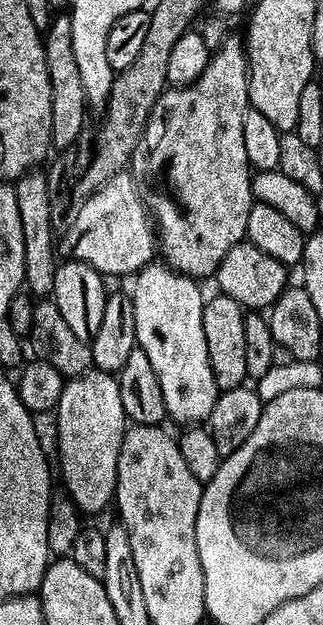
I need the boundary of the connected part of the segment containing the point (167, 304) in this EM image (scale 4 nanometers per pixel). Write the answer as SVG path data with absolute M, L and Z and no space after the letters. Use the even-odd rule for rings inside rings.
M149 264L135 275L136 283L130 287L134 304L134 328L136 344L139 350L146 352L150 365L154 367L154 376L162 384L162 400L166 400L166 412L171 421L180 424L207 423L210 412L214 412L216 395L214 372L210 368L210 356L206 352L206 332L202 328L202 312L206 294L200 291L201 283L187 274L180 274L167 264Z

